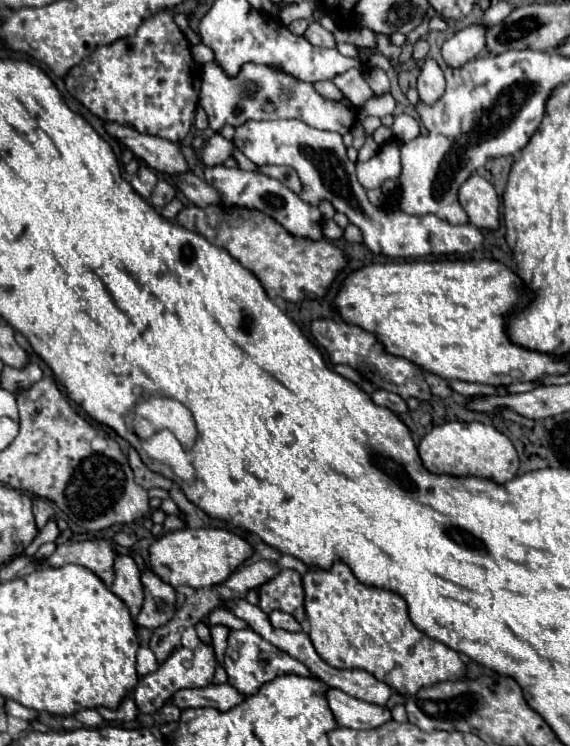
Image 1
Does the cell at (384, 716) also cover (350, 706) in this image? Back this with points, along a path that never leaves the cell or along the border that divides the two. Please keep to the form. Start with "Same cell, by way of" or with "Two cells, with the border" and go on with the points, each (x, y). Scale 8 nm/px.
Same cell, by way of (368, 711)

